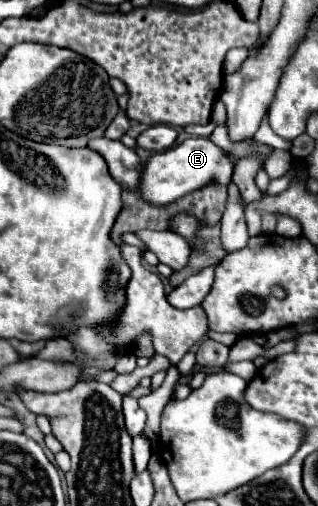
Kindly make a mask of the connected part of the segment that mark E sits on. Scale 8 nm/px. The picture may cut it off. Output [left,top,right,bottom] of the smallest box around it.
[140,137,234,205]

